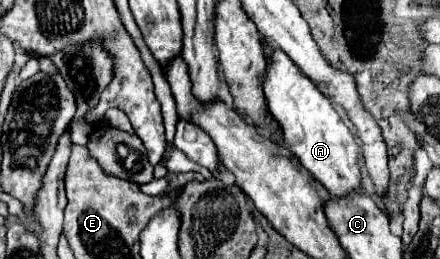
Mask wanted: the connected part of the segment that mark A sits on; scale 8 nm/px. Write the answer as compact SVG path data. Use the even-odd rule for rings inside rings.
M275 48L265 56L261 82L269 112L281 124L285 144L303 168L307 168L333 196L343 196L343 192L359 188L361 172L357 166L357 144L351 130L331 104L331 98L325 96L309 76L303 76L299 66L291 62L281 48Z

